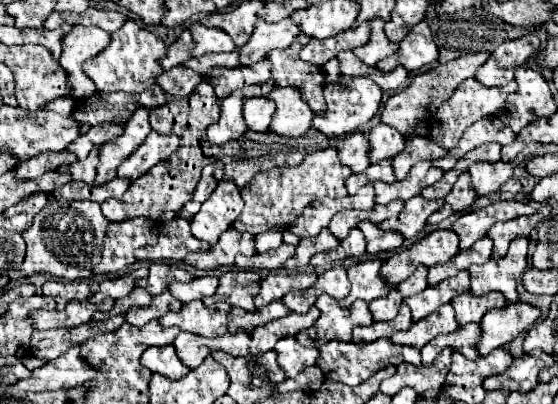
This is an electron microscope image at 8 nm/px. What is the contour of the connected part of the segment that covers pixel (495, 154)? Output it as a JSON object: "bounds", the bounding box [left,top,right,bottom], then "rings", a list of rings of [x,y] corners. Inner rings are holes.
{"bounds":[463,144,501,162],"rings":[[[485,144],[485,146],[477,146],[477,150],[471,150],[469,154],[465,154],[463,160],[467,162],[497,162],[501,158],[501,146],[497,144]]]}

